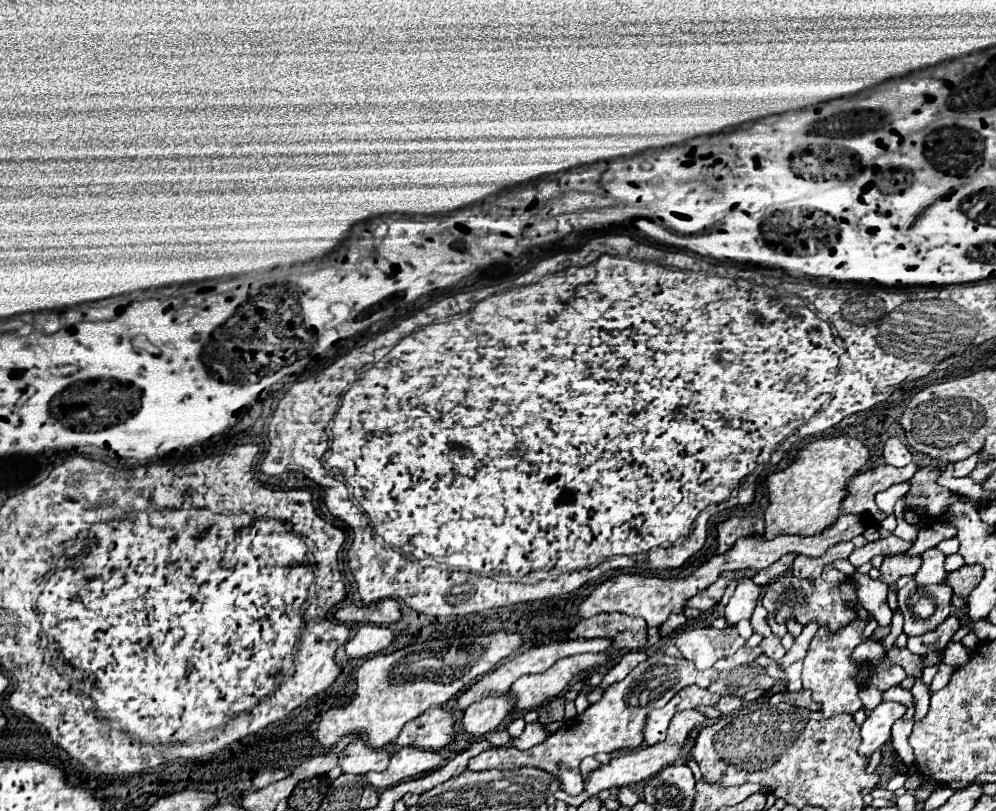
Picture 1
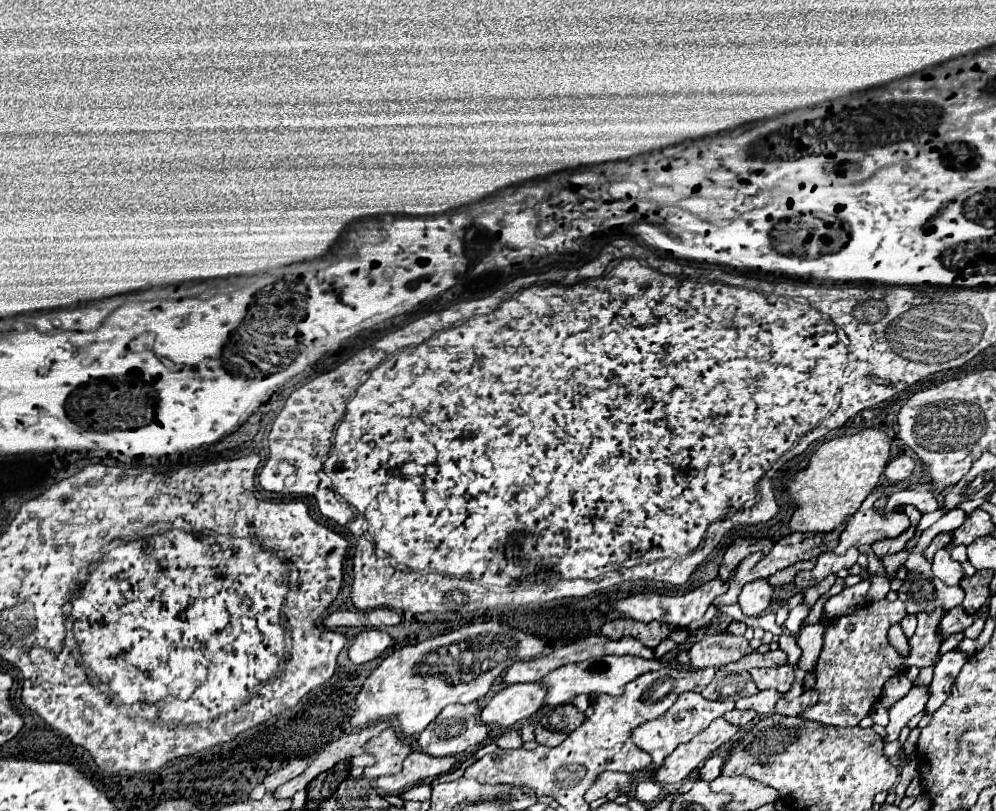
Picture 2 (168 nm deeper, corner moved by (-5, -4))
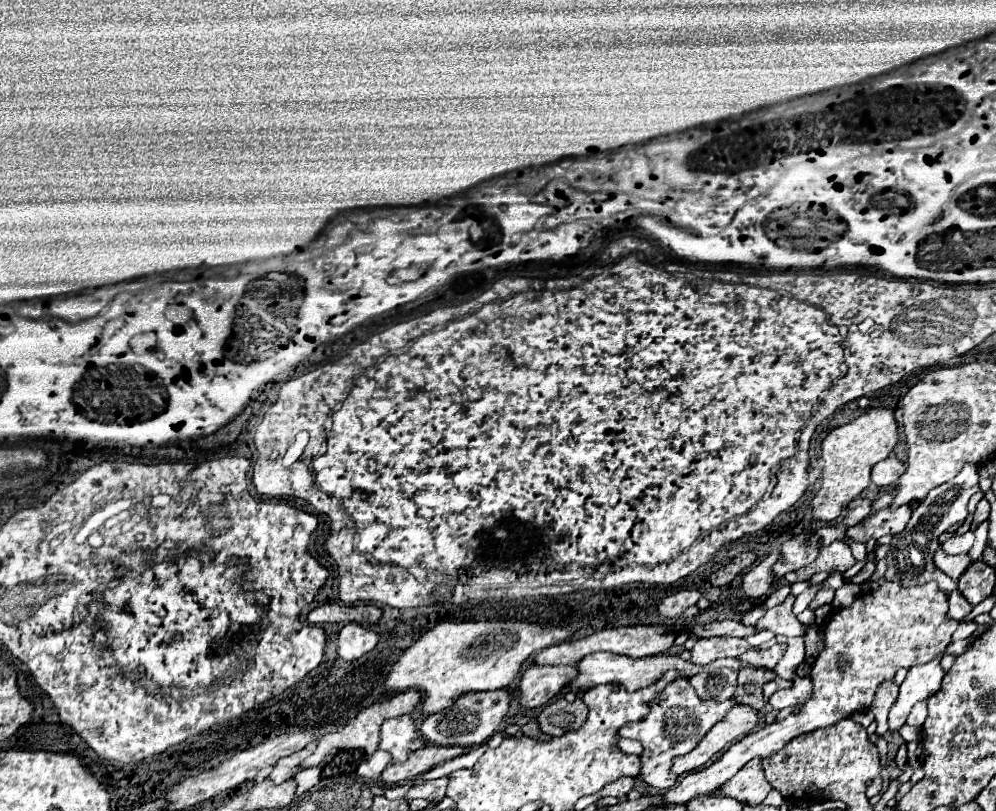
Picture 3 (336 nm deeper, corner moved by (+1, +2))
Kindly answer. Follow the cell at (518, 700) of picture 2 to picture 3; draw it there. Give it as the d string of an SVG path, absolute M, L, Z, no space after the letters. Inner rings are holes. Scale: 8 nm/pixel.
M528 667L518 685L520 705L526 709L546 705L564 691L564 685L572 677L576 677L576 667Z

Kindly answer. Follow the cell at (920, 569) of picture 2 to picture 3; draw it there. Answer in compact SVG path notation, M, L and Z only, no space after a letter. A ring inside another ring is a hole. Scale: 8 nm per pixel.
M964 465L960 475L956 475L952 481L946 481L944 485L932 489L928 493L928 497L924 501L920 501L920 505L912 511L912 517L910 517L906 529L890 543L890 553L886 555L886 561L888 561L888 573L884 575L886 581L896 581L904 587L936 581L944 593L952 593L952 589L956 589L956 583L934 565L932 555L940 545L938 537L952 525L966 519L966 515L968 515L966 503L976 491L980 491L978 481L980 481L980 465Z

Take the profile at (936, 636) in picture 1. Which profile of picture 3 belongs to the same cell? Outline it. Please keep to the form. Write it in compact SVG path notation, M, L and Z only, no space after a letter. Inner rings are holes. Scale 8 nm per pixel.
M952 591L950 593L950 609L948 609L948 619L964 619L970 611L972 611L972 605L960 595L960 591Z

